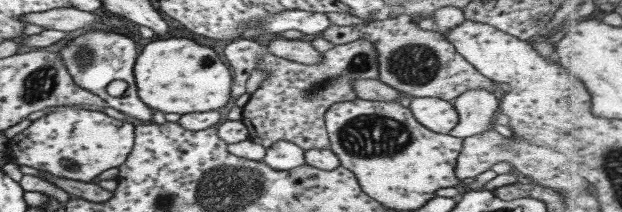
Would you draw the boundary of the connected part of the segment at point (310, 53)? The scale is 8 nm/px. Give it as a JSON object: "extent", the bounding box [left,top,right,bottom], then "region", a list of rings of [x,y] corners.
{"extent":[269,38,324,65],"region":[[[275,38],[270,42],[269,53],[276,57],[282,57],[293,62],[306,65],[322,62],[324,55],[318,51],[311,42],[299,39]]]}

